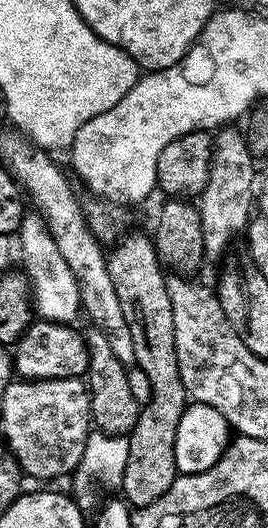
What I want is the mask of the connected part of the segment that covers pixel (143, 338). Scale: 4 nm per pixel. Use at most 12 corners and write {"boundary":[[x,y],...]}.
{"boundary":[[154,239],[107,252],[151,398],[129,433],[121,496],[144,508],[177,475],[189,397]]}

